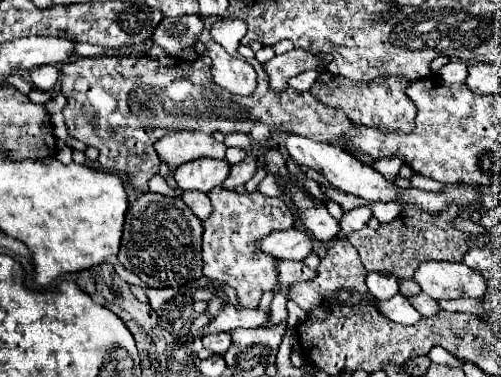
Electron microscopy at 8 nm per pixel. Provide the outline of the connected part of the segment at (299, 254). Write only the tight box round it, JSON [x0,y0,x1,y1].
[260,228,312,260]

